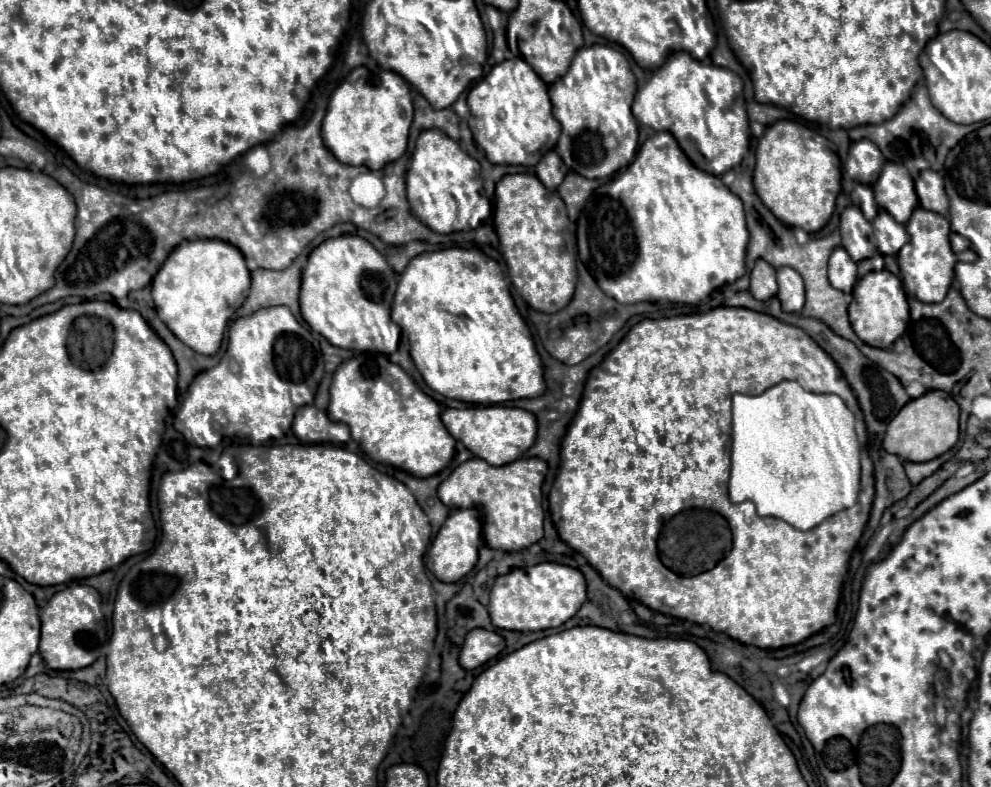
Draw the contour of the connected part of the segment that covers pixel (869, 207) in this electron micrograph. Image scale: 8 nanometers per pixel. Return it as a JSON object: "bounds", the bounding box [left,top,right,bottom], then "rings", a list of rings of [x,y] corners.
{"bounds":[852,184,878,220],"rings":[[[856,184],[854,186],[854,192],[852,192],[852,198],[854,198],[854,204],[864,212],[864,216],[868,220],[872,220],[878,212],[878,204],[874,202],[874,194],[872,194],[872,188],[870,186],[862,186],[862,184]]]}

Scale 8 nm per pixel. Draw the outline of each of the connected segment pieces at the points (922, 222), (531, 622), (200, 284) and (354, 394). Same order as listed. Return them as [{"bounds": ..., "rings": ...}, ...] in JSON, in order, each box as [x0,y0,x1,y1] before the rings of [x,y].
[{"bounds":[896,206,956,302],"rings":[[[918,206],[910,216],[906,230],[910,234],[910,240],[906,242],[906,246],[902,246],[902,250],[896,256],[904,288],[908,294],[912,292],[920,302],[942,302],[954,278],[954,264],[956,264],[956,254],[952,252],[948,238],[950,222],[946,216],[934,214]]]},{"bounds":[488,562,586,632],"rings":[[[542,562],[532,568],[516,568],[504,576],[498,576],[490,592],[488,612],[496,628],[534,632],[534,630],[558,628],[578,612],[584,600],[586,600],[586,582],[580,570],[556,562]]]},{"bounds":[152,239,250,354],"rings":[[[218,239],[180,242],[152,280],[156,312],[178,340],[198,354],[216,354],[230,316],[240,308],[250,288],[250,272],[242,252]]]},{"bounds":[328,354,456,478],"rings":[[[358,354],[338,366],[330,386],[328,416],[350,428],[362,450],[382,464],[402,468],[418,478],[438,474],[454,456],[456,440],[440,420],[440,406],[384,354]]]}]

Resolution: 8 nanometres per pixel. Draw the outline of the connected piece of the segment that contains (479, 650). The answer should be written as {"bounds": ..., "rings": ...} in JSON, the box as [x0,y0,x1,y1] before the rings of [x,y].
{"bounds":[460,628,506,670],"rings":[[[474,628],[466,634],[464,646],[460,650],[460,666],[466,670],[474,670],[490,658],[498,656],[504,648],[506,644],[502,636],[484,628]]]}

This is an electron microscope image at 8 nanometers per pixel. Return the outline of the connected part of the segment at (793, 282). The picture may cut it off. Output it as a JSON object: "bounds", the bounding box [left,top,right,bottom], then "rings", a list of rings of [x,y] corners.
{"bounds":[778,268,804,312],"rings":[[[778,268],[778,300],[784,312],[800,312],[804,306],[804,282],[794,268]]]}

